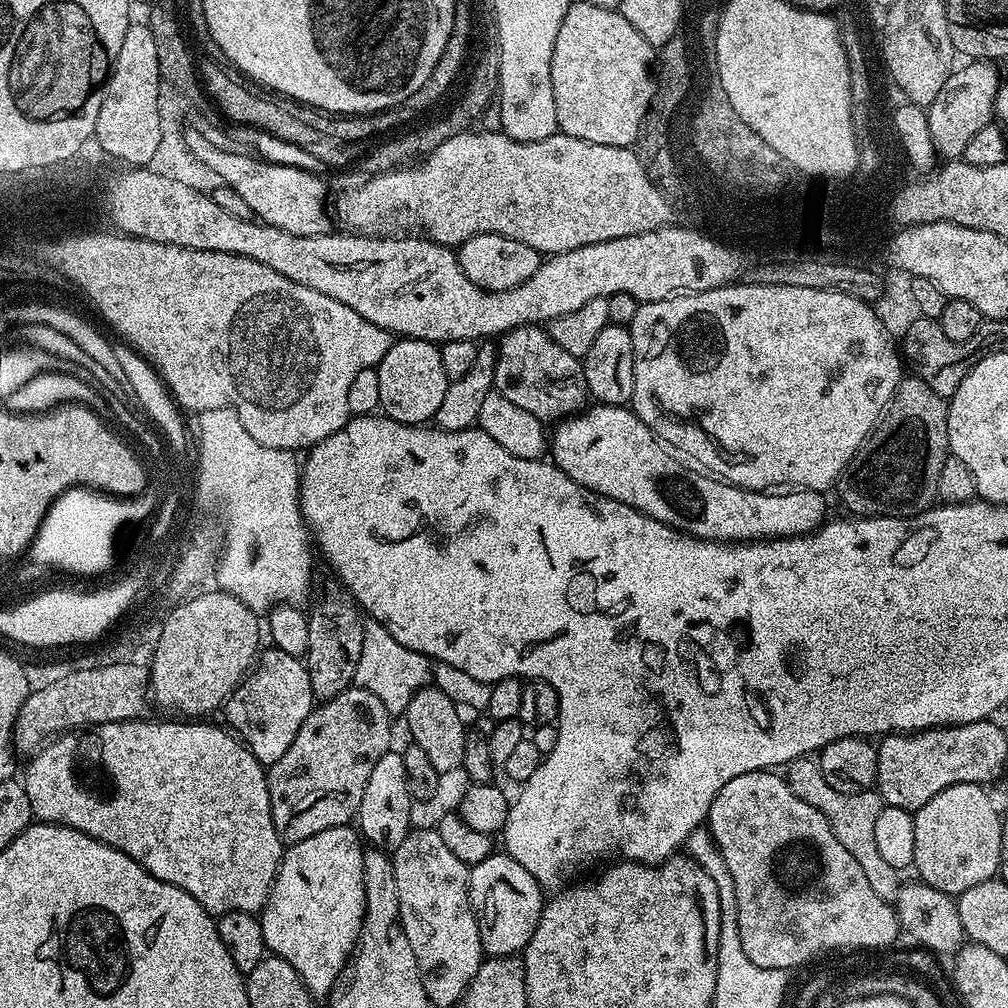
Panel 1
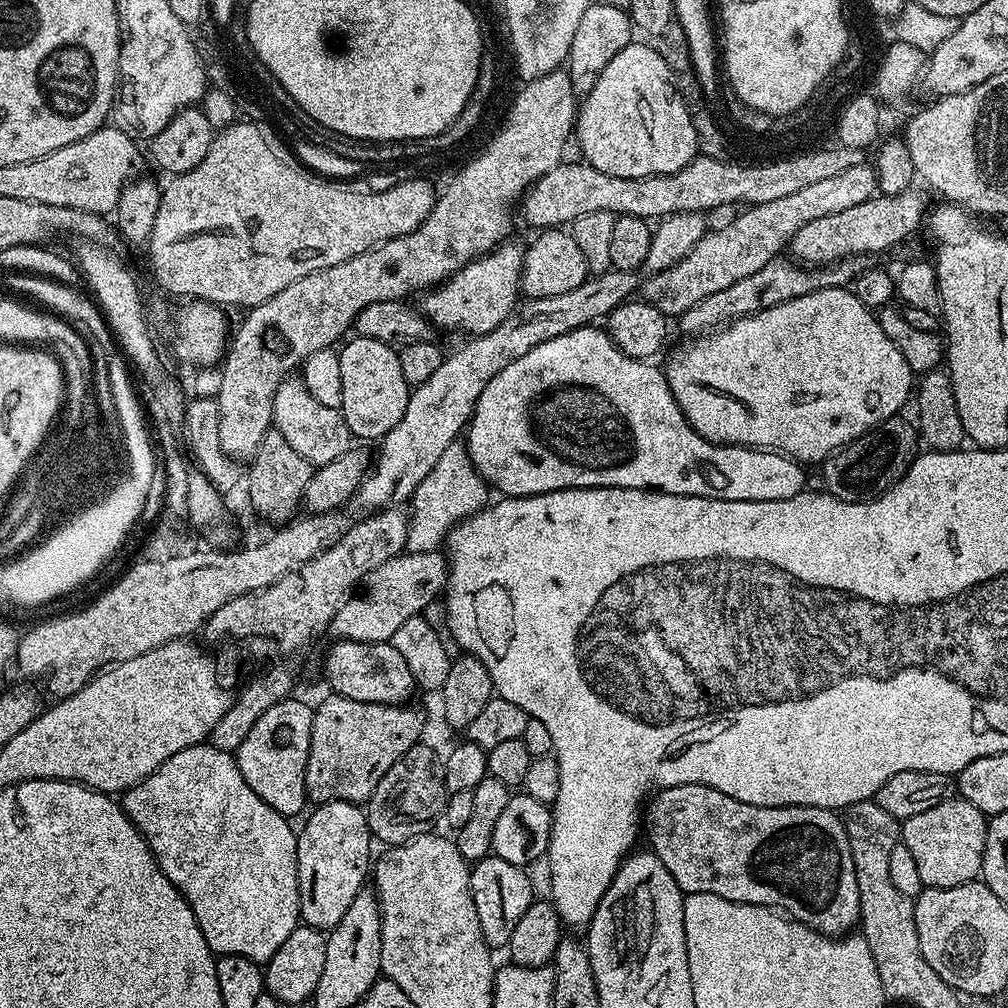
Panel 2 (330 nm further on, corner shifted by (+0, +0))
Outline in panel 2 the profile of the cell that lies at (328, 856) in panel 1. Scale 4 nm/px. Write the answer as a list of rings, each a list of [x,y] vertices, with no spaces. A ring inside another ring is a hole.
[[[332,800],[307,813],[304,829],[296,837],[296,869],[300,895],[300,919],[311,928],[330,930],[342,922],[342,914],[354,902],[354,894],[365,887],[374,860],[374,837],[368,830],[368,817],[360,804]]]

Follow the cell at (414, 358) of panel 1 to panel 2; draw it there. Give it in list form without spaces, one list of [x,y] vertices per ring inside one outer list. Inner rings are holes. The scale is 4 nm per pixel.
[[[353,335],[343,347],[339,349],[342,366],[342,402],[339,409],[353,437],[379,441],[387,432],[394,430],[394,426],[402,422],[402,414],[406,414],[410,385],[406,378],[402,378],[399,351],[386,342],[357,335]]]

